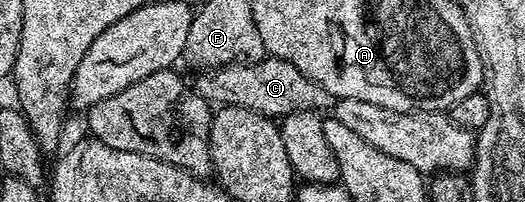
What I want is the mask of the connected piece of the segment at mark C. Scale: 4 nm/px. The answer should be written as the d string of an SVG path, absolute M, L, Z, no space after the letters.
M265 57L257 63L227 63L225 67L208 69L197 75L200 76L194 82L194 90L208 100L209 104L241 107L259 115L283 117L303 111L320 113L323 107L331 108L334 103L334 96L327 89L281 59Z

